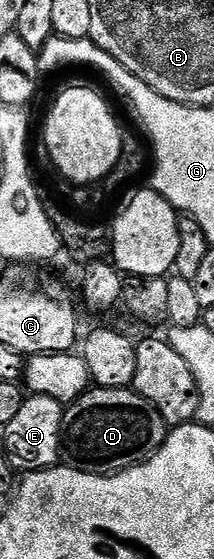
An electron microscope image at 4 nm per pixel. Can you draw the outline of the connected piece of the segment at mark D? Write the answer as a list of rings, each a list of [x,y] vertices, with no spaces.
[[[92,387],[65,408],[62,457],[71,468],[83,473],[115,475],[150,460],[160,450],[162,443],[168,438],[169,432],[170,426],[162,419],[162,415],[158,415],[155,407],[146,399],[142,399],[142,395],[138,395],[135,389],[131,387],[126,389]]]

